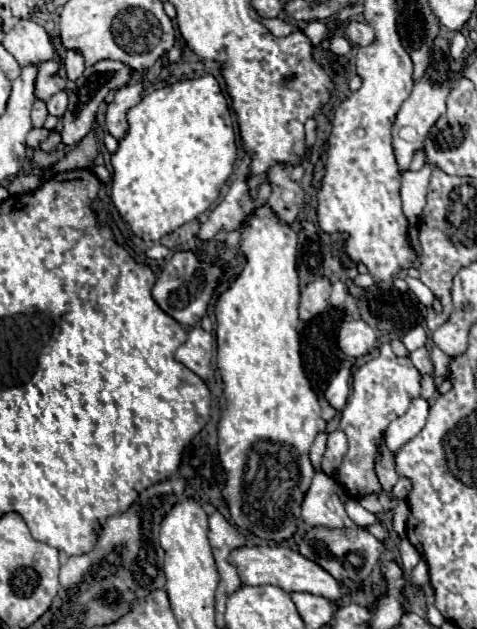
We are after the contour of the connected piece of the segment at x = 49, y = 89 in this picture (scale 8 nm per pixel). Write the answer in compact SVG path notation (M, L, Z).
M46 61L46 63L38 65L34 95L40 101L48 101L54 93L58 93L58 91L62 91L66 87L64 79L58 75L58 69L60 69L58 61Z

